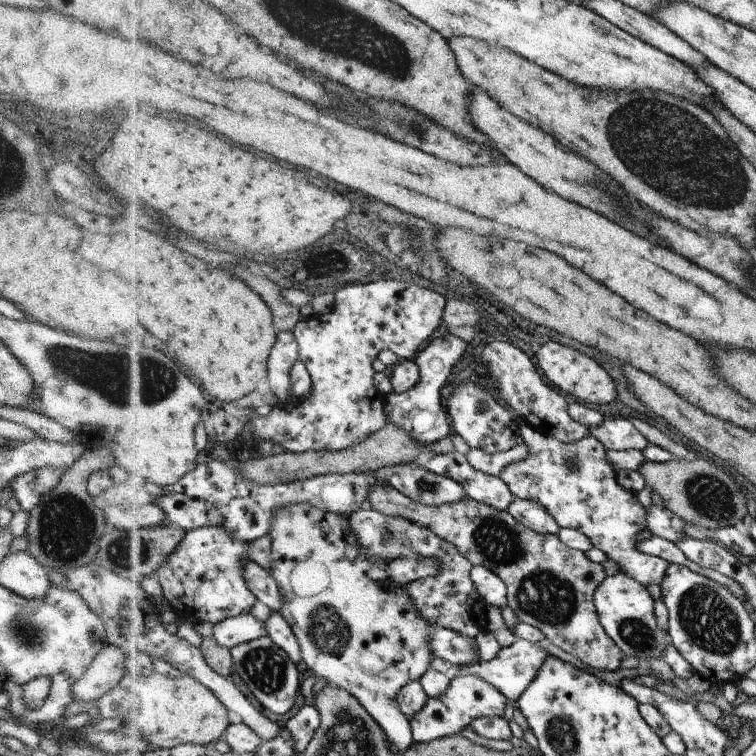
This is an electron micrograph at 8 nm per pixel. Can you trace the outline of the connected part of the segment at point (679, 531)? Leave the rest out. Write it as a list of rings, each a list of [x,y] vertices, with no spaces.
[[[665,507],[646,508],[646,529],[650,530],[653,536],[673,542],[674,544],[683,537],[686,521],[669,512]]]

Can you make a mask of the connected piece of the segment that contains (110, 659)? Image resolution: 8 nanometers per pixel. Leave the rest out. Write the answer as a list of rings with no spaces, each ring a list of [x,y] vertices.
[[[106,646],[94,658],[86,673],[72,686],[73,702],[97,701],[111,685],[119,685],[126,677],[125,656],[120,648]]]

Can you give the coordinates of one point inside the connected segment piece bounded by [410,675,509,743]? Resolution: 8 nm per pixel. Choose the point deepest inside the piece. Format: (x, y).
(469, 697)

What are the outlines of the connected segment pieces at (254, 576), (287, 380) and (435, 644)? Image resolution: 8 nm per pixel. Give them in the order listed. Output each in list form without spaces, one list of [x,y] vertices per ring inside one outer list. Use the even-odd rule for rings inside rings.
[[[250,560],[244,566],[244,578],[248,580],[250,588],[264,604],[270,606],[275,612],[282,612],[286,598],[284,598],[282,586],[280,586],[272,571],[263,567],[260,563]]]
[[[295,331],[280,332],[269,362],[268,380],[278,399],[289,400],[292,396],[293,370],[301,359],[300,343]]]
[[[437,625],[429,633],[429,650],[435,658],[444,659],[452,665],[466,666],[479,662],[476,640]]]

